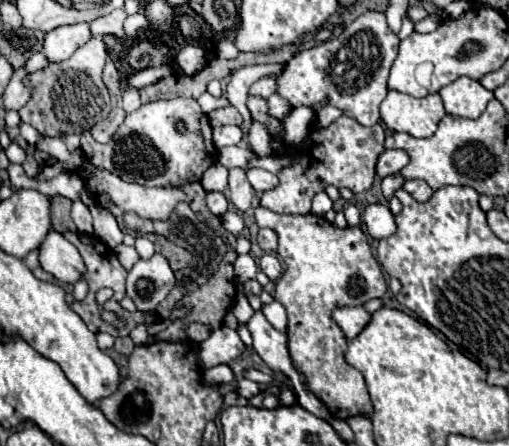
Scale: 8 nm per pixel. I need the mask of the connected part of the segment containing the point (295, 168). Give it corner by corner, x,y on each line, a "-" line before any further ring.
340,116
326,128
310,130
300,146
288,148
288,154
294,158
294,164
284,166
278,172
280,184
274,190
268,190
260,198
260,206
278,212
278,214
310,214
312,198
318,192
324,192
326,186
350,188
354,194
366,192
376,176
378,156
384,148
384,128
374,124
370,128
358,124
350,116

